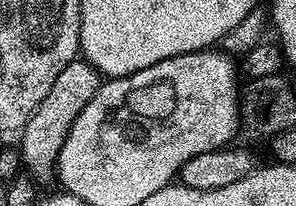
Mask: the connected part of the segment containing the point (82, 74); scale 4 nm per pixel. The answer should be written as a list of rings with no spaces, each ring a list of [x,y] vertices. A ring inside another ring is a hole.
[[[75,60],[59,72],[55,84],[51,84],[51,92],[43,96],[39,108],[27,120],[24,130],[20,131],[19,149],[24,169],[37,180],[42,178],[52,179],[55,174],[57,157],[67,140],[67,132],[71,132],[71,124],[87,108],[87,100],[99,92],[103,81],[103,76],[97,69],[87,61]]]

